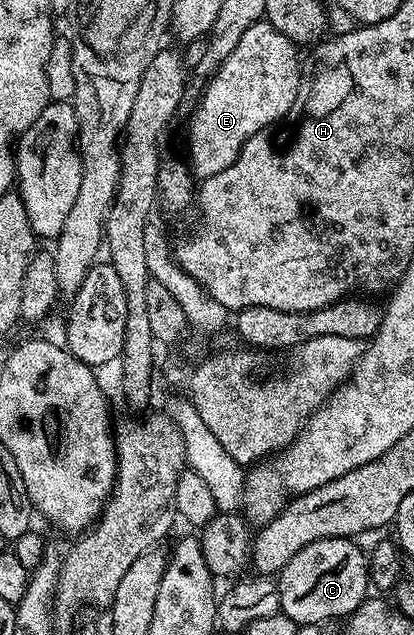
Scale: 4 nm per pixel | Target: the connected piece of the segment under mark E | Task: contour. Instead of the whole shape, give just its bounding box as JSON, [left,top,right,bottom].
[188,24,304,178]

